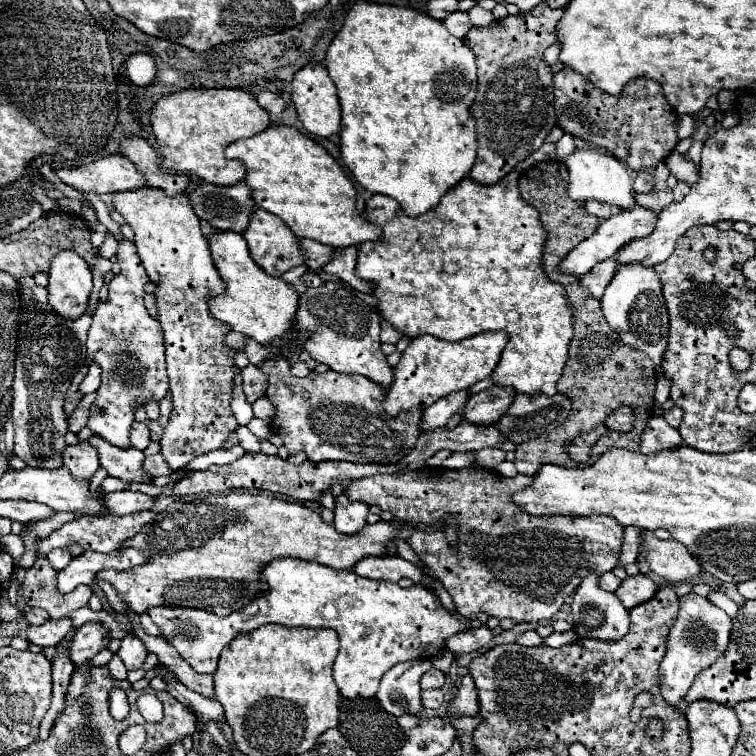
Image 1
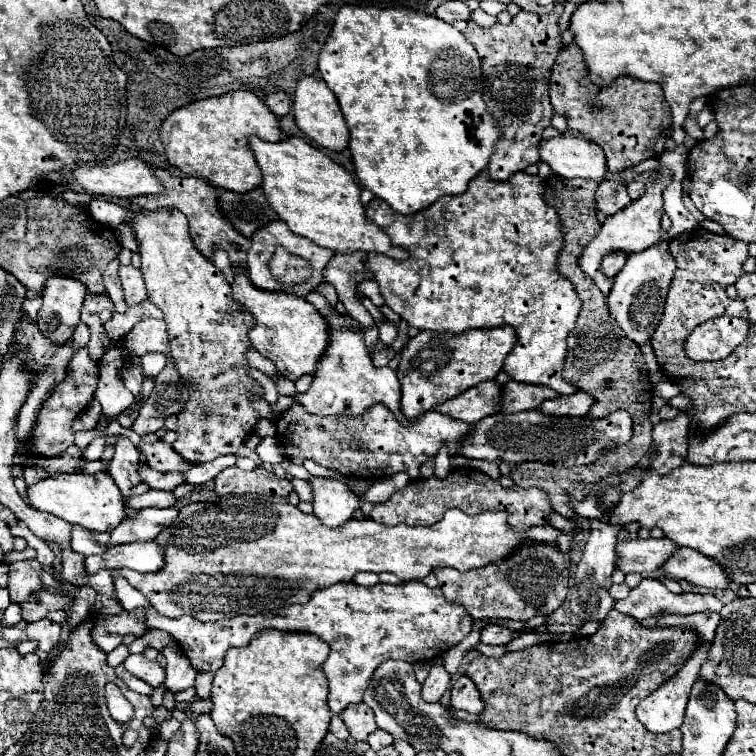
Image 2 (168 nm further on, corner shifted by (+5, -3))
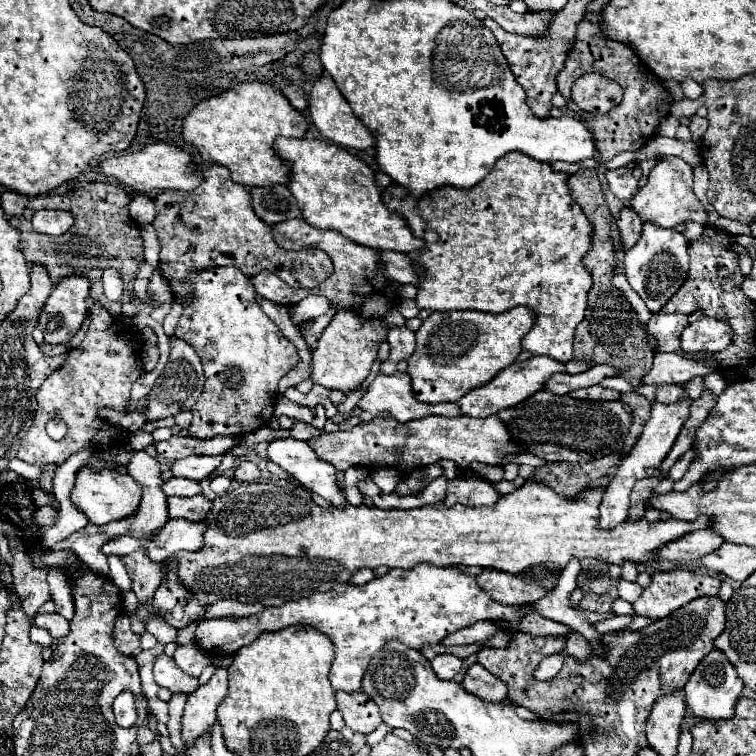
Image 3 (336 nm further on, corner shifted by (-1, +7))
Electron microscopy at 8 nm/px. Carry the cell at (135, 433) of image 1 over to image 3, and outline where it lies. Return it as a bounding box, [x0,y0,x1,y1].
[144,336,204,422]

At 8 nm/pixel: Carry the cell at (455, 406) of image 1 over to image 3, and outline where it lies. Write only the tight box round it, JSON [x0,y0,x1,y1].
[456,356,590,418]

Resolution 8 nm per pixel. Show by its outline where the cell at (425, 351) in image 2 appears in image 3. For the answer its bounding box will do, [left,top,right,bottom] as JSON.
[408,308,534,404]

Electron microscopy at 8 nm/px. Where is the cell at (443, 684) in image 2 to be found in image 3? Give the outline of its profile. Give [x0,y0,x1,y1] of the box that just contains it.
[430,654,462,680]

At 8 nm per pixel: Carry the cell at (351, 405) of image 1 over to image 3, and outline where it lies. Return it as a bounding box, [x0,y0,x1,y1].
[308,416,520,472]

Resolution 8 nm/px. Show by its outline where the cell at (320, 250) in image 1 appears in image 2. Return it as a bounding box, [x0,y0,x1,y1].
[324,252,374,326]

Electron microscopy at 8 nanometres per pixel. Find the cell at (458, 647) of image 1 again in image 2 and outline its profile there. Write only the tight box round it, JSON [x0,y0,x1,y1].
[480,624,518,644]

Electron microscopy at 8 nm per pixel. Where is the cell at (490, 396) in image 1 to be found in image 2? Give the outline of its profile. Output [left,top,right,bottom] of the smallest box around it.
[502,380,560,414]

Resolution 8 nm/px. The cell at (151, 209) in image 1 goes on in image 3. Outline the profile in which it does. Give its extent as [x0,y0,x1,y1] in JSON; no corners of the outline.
[176,266,298,440]

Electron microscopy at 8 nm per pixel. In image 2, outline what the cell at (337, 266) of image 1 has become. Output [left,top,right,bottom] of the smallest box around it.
[358,280,384,306]

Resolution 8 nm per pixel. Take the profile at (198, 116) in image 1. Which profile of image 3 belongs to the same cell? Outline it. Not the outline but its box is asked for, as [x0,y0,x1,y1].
[182,82,306,186]

